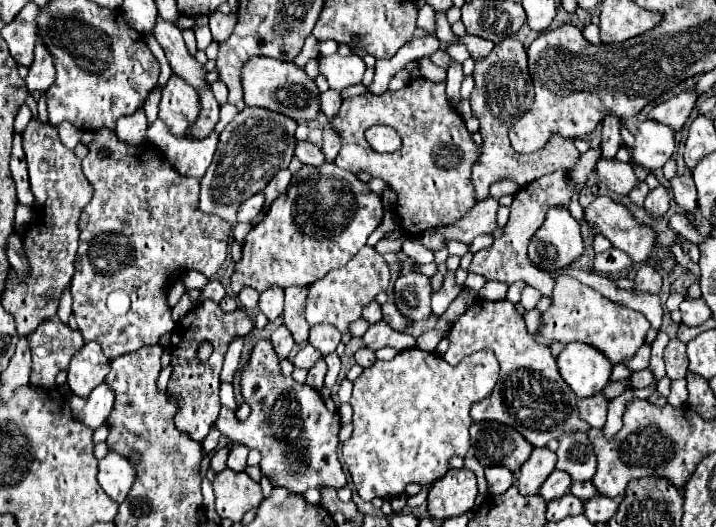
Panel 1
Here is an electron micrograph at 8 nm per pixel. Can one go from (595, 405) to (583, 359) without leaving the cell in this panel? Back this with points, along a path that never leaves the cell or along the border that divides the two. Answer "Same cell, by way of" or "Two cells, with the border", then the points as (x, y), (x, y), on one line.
Two cells, with the border (578, 399), (588, 398), (589, 396), (595, 396), (595, 394), (600, 394), (603, 391)

